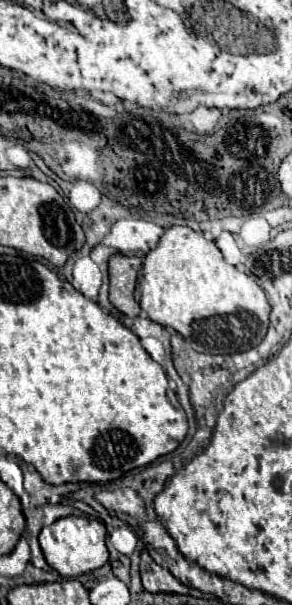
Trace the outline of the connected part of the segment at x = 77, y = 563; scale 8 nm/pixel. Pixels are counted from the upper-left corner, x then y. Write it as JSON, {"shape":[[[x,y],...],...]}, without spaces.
{"shape":[[[66,516],[56,520],[52,526],[44,526],[40,532],[40,546],[46,562],[66,578],[76,578],[80,574],[92,572],[108,562],[104,524],[82,516]]]}

